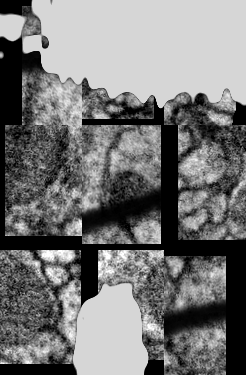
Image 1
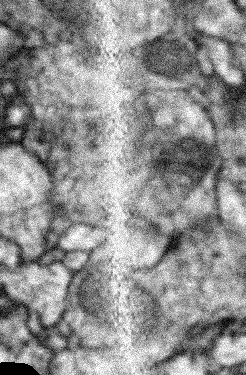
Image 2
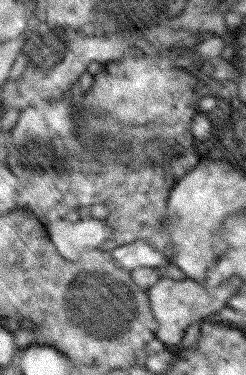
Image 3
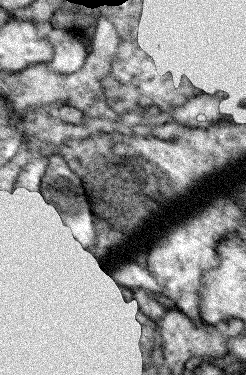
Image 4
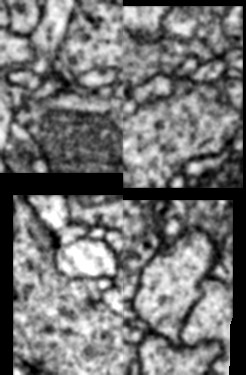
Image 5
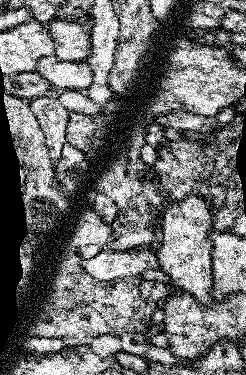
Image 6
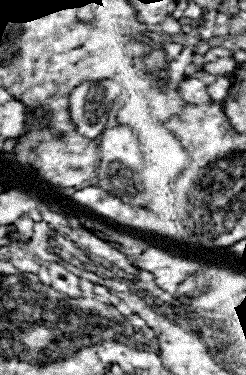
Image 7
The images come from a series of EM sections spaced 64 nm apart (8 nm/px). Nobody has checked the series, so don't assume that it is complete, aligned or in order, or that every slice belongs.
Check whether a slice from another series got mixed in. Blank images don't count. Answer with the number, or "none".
7

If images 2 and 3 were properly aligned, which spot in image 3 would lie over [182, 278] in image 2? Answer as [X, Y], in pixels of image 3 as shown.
[40, 269]

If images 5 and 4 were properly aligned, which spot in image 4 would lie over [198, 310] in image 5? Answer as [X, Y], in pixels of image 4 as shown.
[216, 282]

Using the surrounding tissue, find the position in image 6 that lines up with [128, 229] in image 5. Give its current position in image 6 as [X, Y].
[137, 181]

